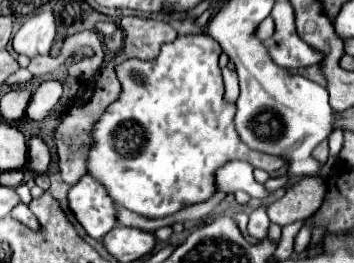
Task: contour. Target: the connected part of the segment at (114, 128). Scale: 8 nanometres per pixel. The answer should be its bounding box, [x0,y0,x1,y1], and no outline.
[82,35,284,219]

